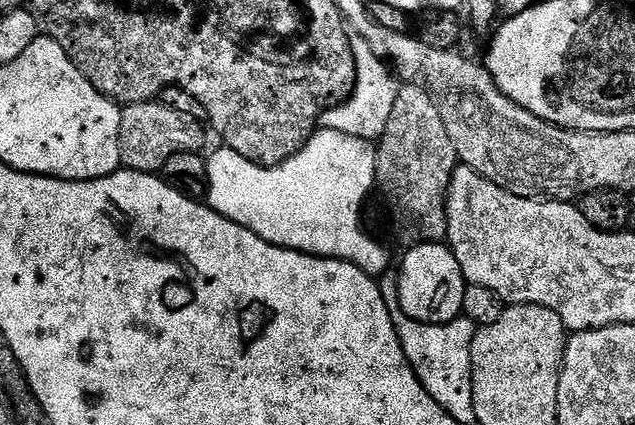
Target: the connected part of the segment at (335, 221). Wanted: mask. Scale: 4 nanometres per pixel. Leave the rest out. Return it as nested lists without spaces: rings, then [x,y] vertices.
[[[318,129],[291,159],[285,159],[275,167],[256,165],[228,146],[219,148],[208,159],[208,206],[213,211],[236,221],[244,229],[256,233],[256,237],[277,247],[319,255],[321,259],[339,259],[375,277],[391,270],[389,253],[362,228],[362,206],[370,190],[373,192],[376,187],[378,152],[371,140]]]

